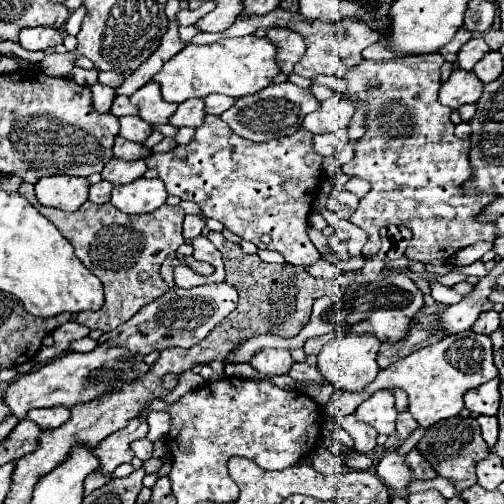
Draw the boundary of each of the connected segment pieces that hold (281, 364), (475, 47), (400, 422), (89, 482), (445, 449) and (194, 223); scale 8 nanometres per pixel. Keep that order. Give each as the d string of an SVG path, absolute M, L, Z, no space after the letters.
M261 350L259 354L255 354L255 358L251 360L251 366L265 374L265 376L277 376L277 374L287 374L293 366L293 358L289 354L289 350Z
M471 38L459 52L459 68L463 70L473 70L473 66L489 52L491 48L485 44L483 38Z
M409 410L401 412L401 414L397 416L397 432L399 432L399 438L409 438L413 430L417 430L415 418L411 416Z
M97 470L97 472L93 472L93 474L85 480L85 494L93 492L93 490L97 490L97 488L101 488L101 486L109 484L109 482L111 482L111 478L109 478L109 476L105 476L101 470Z
M471 416L455 418L455 420L449 420L449 422L439 422L439 424L427 428L423 438L417 442L417 448L427 458L427 462L435 468L435 472L439 476L453 480L457 494L465 488L471 488L477 482L475 464L489 454L489 448L485 444L485 440L481 438L479 424Z
M189 214L185 216L185 222L183 222L183 236L193 240L195 236L201 234L201 230L205 228L205 216L203 214Z

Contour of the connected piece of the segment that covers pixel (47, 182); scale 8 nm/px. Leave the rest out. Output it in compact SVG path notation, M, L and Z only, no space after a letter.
M45 176L35 184L35 196L43 206L73 212L89 198L89 180L79 176Z

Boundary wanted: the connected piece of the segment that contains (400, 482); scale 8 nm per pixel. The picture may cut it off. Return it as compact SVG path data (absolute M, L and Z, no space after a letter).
M391 452L381 458L381 462L377 464L377 476L389 488L391 496L399 498L407 498L407 484L415 480L405 464L405 458L399 456L397 452Z

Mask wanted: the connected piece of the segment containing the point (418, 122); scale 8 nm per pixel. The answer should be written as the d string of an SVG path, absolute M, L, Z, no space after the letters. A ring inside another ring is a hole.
M423 54L423 56L405 56L397 60L363 60L359 68L351 70L347 74L347 98L355 106L367 104L367 126L365 136L355 146L355 158L343 166L343 172L347 176L359 176L363 180L371 182L371 192L359 200L359 206L355 214L349 218L351 224L359 226L367 234L367 244L363 246L361 254L363 258L375 256L379 252L379 230L387 224L403 224L413 230L413 238L407 246L407 258L413 262L429 264L439 258L451 258L461 248L475 244L479 240L493 242L497 238L495 234L495 222L481 222L477 216L497 200L495 192L485 194L469 194L465 196L461 192L461 186L473 178L473 170L469 164L469 140L461 140L453 134L455 126L449 120L451 108L437 102L437 94L441 88L441 66L443 66L441 54ZM369 80L379 80L379 88L369 88Z

